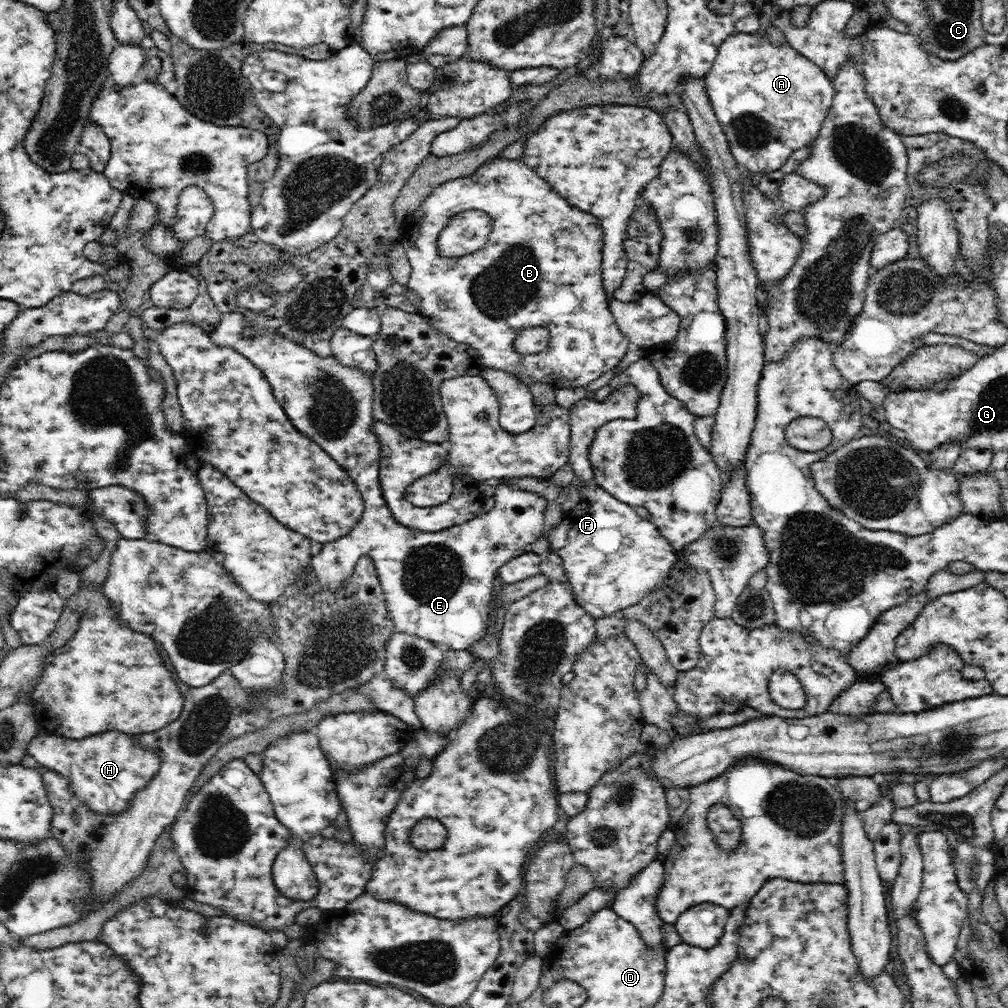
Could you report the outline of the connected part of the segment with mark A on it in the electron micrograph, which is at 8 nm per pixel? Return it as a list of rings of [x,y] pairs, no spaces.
[[[734,31],[719,46],[712,68],[705,73],[707,96],[725,132],[731,153],[741,170],[769,173],[778,170],[795,150],[809,145],[820,132],[834,98],[830,77],[800,52],[787,45],[772,45],[768,36]]]

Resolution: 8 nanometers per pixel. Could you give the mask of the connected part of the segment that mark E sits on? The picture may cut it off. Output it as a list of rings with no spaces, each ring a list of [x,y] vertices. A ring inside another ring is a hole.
[[[242,311],[223,314],[211,333],[211,340],[216,345],[236,349],[264,373],[264,377],[272,385],[274,397],[292,424],[319,444],[350,475],[364,499],[365,509],[358,524],[346,536],[324,543],[319,554],[311,558],[310,565],[316,573],[316,579],[320,581],[320,587],[330,592],[337,591],[352,574],[358,559],[368,556],[374,561],[396,632],[419,636],[435,644],[441,643],[451,651],[468,650],[472,644],[486,636],[488,621],[496,607],[497,585],[494,585],[494,579],[500,566],[504,566],[512,558],[532,552],[532,544],[542,536],[544,510],[548,500],[537,492],[520,489],[518,485],[495,483],[494,507],[463,525],[454,525],[438,532],[424,532],[398,523],[392,516],[380,487],[380,439],[372,431],[372,424],[376,421],[372,416],[373,375],[356,367],[344,366],[333,356],[316,355],[316,351],[286,340],[276,332],[266,332],[262,336],[256,334],[252,338],[244,337],[243,331],[246,328]]]

